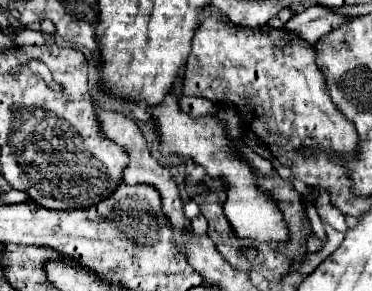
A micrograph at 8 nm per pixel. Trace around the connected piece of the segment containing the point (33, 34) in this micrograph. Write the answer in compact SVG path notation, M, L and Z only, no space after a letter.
M22 30L18 34L18 40L16 40L20 46L36 45L41 46L44 44L44 37L38 30Z

